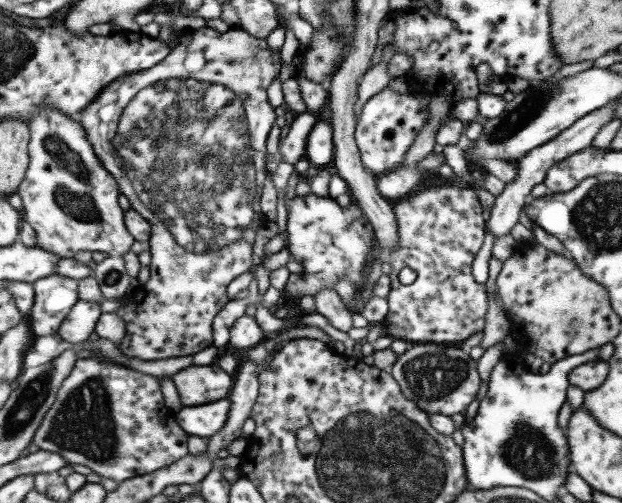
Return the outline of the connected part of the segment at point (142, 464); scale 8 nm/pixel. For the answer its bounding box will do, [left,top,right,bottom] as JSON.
[34,348,191,484]

